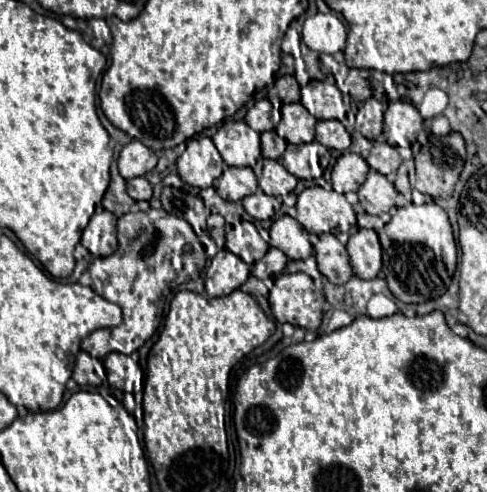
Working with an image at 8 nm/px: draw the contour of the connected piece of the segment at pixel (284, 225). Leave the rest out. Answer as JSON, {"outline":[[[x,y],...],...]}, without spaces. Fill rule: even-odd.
{"outline":[[[282,215],[272,223],[270,247],[284,251],[288,259],[308,259],[314,251],[308,241],[308,231],[290,215]]]}

